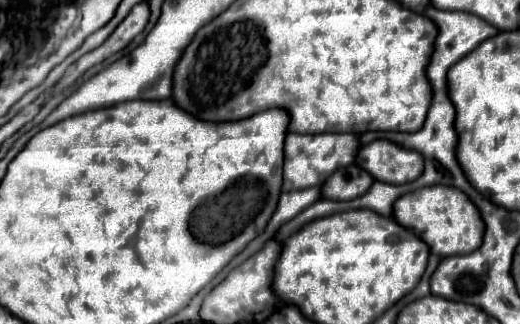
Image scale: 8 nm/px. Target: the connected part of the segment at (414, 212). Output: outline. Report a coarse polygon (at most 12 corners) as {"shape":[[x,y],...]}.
{"shape":[[463,191],[399,197],[397,223],[441,257],[475,251],[485,223]]}

